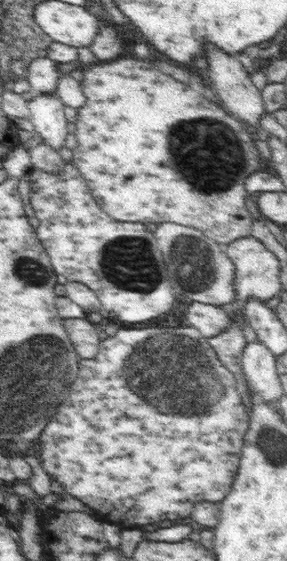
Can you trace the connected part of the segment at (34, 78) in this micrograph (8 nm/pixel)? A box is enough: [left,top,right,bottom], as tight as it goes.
[27,57,63,94]

